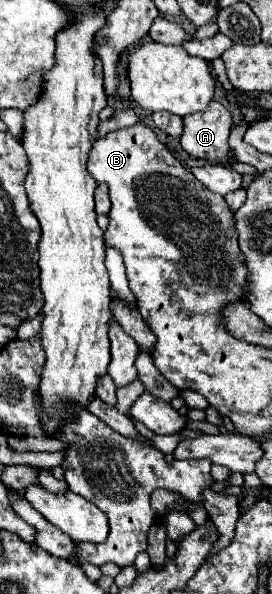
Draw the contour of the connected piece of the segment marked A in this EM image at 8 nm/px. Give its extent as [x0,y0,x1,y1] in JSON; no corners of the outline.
[181,102,231,160]

